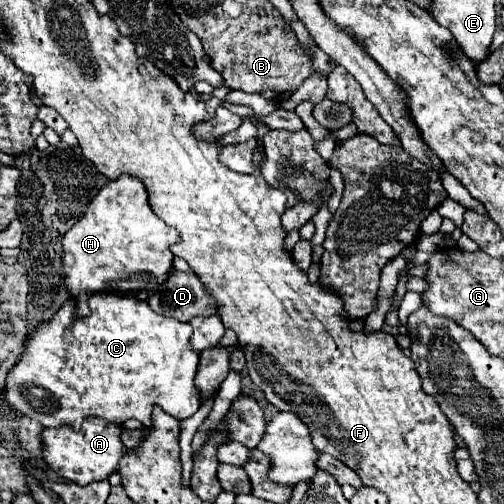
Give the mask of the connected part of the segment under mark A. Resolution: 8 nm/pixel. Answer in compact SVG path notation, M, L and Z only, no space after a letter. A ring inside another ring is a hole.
M86 418L80 430L72 430L70 426L46 428L44 430L44 460L62 478L80 486L94 480L106 480L112 472L116 472L120 458L128 452L128 448L120 440L120 434L122 434L122 426L104 422L100 418Z

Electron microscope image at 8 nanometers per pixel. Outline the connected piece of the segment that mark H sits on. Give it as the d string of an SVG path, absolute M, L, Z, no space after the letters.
M120 176L114 182L106 182L104 188L90 200L84 216L64 234L62 238L62 266L66 274L66 288L72 300L76 300L76 318L84 318L90 314L88 298L96 292L116 294L116 296L134 296L134 298L148 298L160 288L160 282L164 282L164 274L172 270L172 254L170 246L178 242L176 230L166 226L164 220L156 218L152 214L152 208L148 206L148 194L140 180L132 176Z

